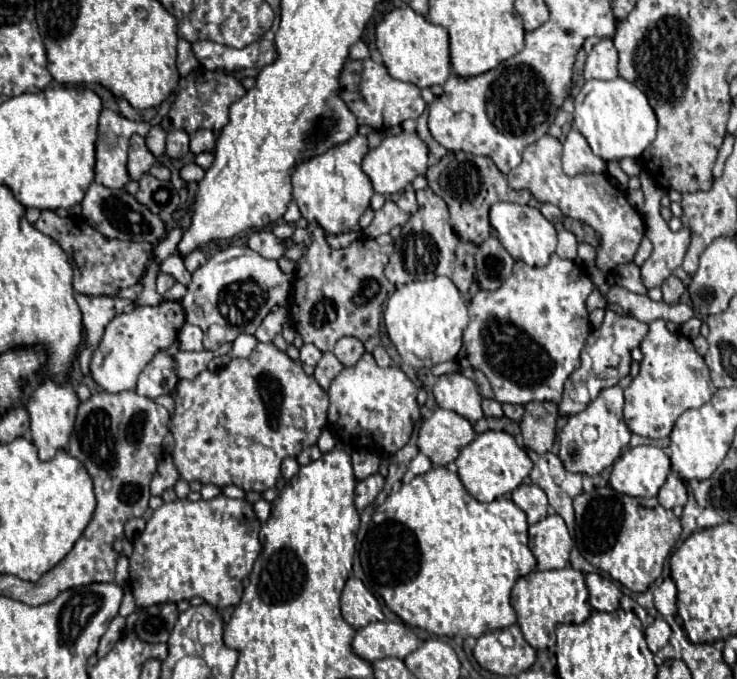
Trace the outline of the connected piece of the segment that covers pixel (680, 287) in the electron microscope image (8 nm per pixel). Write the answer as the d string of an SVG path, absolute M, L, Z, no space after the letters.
M669 277L661 285L661 291L663 291L663 301L665 303L679 303L679 299L681 299L681 295L685 291L685 285L677 277Z

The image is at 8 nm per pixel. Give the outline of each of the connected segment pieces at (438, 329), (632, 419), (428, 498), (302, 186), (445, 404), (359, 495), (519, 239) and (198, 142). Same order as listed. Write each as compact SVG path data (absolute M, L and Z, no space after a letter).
M435 277L431 281L413 281L397 289L387 301L383 319L387 335L397 347L401 359L415 369L429 369L457 357L463 331L469 323L469 313L453 281L449 277Z
M663 319L649 323L649 333L641 341L639 349L643 353L641 371L625 389L625 423L631 433L641 437L669 437L681 413L701 407L713 397L715 387L709 377L709 367L695 351L691 339L681 333L671 333Z
M433 467L429 473L425 475L417 475L413 477L413 481L401 485L401 489L397 493L391 493L383 505L379 505L373 513L373 523L367 531L367 537L363 539L363 545L361 545L361 565L363 565L363 571L371 583L371 589L383 597L385 605L403 619L403 623L407 623L409 627L421 627L429 633L435 633L439 637L455 637L455 635L461 635L461 637L479 637L483 633L491 633L491 631L497 631L497 629L505 629L509 625L513 625L517 621L515 617L515 611L511 607L511 589L515 585L515 581L519 577L523 577L525 573L531 573L537 565L533 553L529 551L529 547L525 549L525 535L527 535L527 519L525 519L525 513L511 501L511 499L495 499L491 503L479 503L475 497L471 497L467 493L467 489L463 487L461 479L457 473L451 473L447 471L445 467Z
M355 135L351 141L329 149L321 157L305 161L295 169L291 177L293 201L299 205L299 211L307 221L317 221L325 231L333 235L347 233L357 227L359 217L365 213L375 193L371 179L361 169L361 161L367 151L367 137Z
M461 373L441 375L433 385L433 395L441 409L455 411L465 419L469 419L471 423L483 417L479 389L471 379L467 379Z
M375 473L373 477L367 477L367 479L357 483L357 487L355 487L355 507L357 507L357 511L363 511L367 505L371 505L375 501L377 493L383 489L383 483L385 483L385 479L379 473Z
M495 203L489 209L489 223L491 223L491 233L517 261L521 259L527 265L547 265L551 253L555 253L555 245L557 245L555 227L535 207L515 205L515 203Z
M199 129L191 135L191 153L203 153L215 149L215 133L207 129Z

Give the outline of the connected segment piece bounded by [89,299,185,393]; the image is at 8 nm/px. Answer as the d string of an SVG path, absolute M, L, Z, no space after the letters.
M161 301L155 307L135 307L119 313L105 327L103 339L91 357L91 377L109 393L135 389L139 373L153 359L153 355L175 343L179 329L185 323L185 311L179 301Z

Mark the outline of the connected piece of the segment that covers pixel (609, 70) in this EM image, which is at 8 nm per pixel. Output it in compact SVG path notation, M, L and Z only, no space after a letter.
M603 39L587 57L585 79L615 79L617 75L617 49L611 39Z

